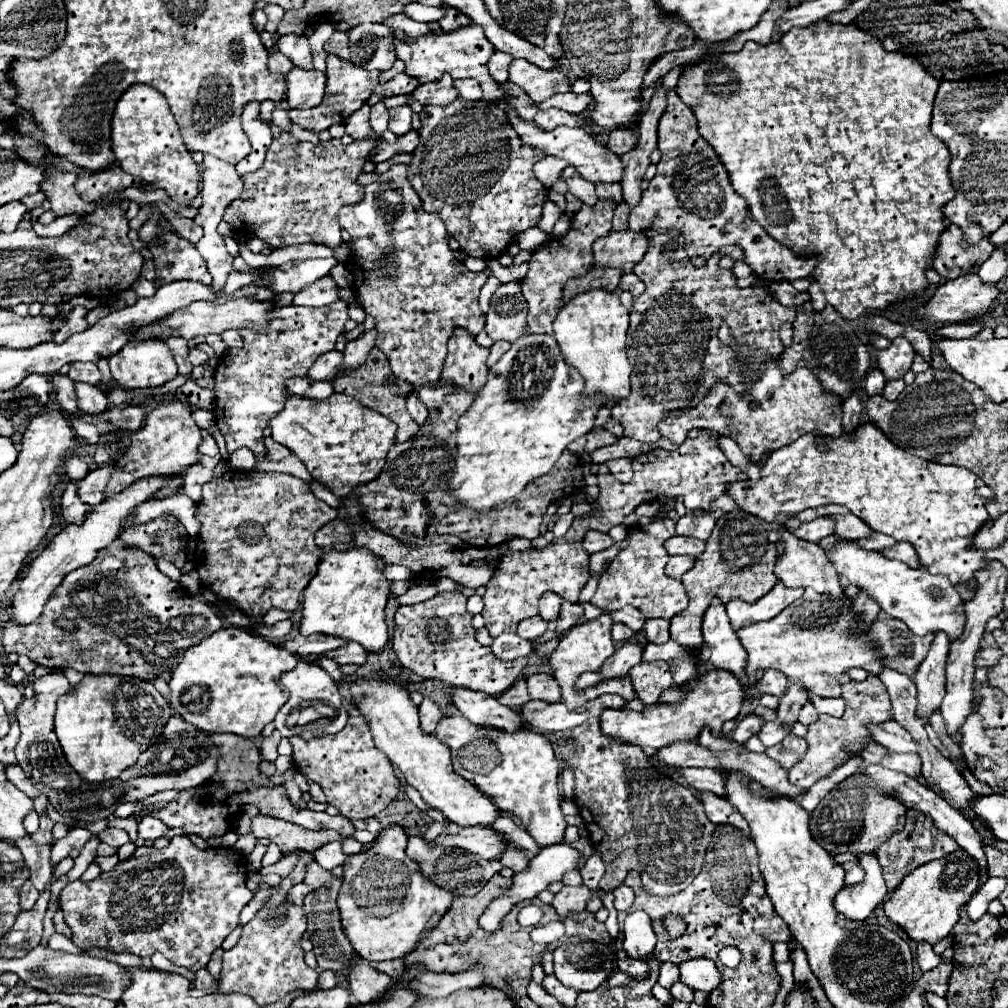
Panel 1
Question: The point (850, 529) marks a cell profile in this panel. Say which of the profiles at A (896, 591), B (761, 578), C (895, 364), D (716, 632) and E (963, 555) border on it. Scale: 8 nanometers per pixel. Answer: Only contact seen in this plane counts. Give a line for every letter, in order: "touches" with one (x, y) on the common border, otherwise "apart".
A: touches (846, 538)
B: apart
C: apart
D: apart
E: touches (862, 520)

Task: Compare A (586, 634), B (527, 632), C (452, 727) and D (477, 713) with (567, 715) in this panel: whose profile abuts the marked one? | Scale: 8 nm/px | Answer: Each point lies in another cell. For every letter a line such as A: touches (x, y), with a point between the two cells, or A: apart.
A: touches (593, 699)
B: apart
C: touches (537, 732)
D: touches (522, 718)

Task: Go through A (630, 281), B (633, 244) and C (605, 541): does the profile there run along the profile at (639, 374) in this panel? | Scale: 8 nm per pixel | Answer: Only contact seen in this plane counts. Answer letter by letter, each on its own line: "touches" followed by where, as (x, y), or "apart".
A: touches (641, 280)
B: touches (645, 253)
C: apart

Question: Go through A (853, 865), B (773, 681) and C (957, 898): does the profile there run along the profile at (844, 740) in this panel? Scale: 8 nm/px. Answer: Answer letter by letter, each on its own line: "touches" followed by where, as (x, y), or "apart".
A: apart
B: apart
C: apart

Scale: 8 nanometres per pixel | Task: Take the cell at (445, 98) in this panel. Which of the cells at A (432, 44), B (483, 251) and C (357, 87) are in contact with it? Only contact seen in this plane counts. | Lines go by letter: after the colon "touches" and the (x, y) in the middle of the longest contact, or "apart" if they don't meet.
A: touches (438, 78)
B: touches (441, 106)
C: apart

